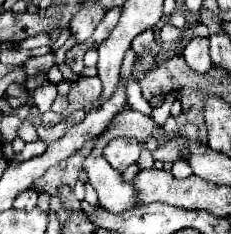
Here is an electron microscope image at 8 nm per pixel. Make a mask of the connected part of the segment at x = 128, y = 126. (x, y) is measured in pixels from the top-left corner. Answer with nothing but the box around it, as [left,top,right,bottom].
[96,112,164,148]

